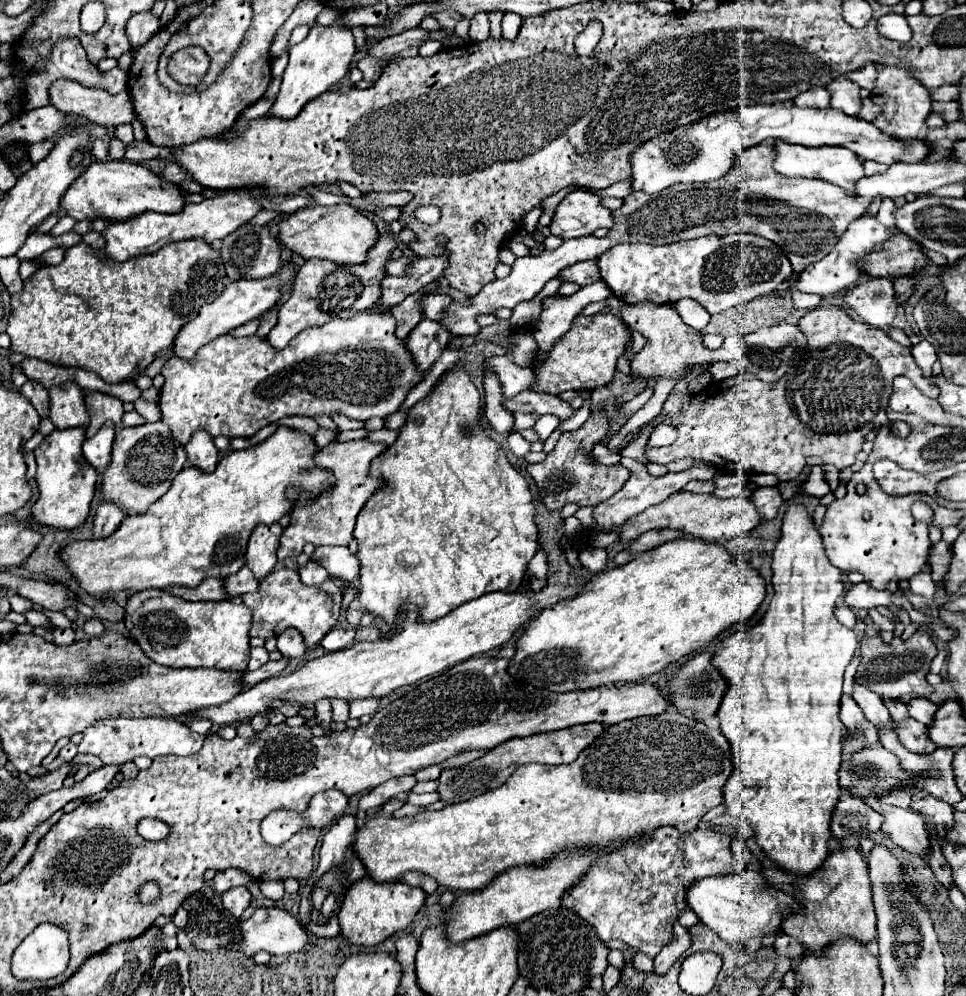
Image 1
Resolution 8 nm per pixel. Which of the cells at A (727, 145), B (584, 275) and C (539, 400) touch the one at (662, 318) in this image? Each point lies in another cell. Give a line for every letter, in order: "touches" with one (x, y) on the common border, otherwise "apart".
A: apart
B: apart
C: apart

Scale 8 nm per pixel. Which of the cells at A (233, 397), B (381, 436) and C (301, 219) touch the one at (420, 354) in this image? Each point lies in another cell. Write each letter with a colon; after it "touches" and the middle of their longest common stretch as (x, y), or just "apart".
A: touches (412, 356)
B: apart
C: apart

